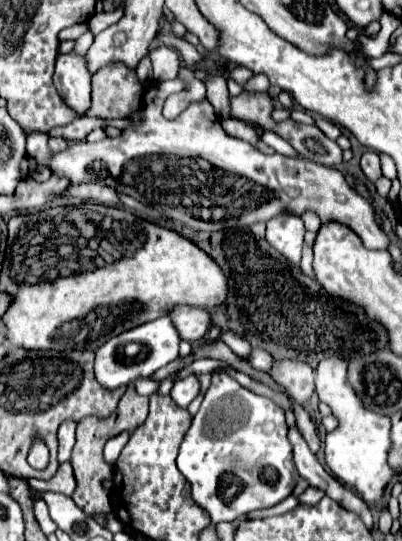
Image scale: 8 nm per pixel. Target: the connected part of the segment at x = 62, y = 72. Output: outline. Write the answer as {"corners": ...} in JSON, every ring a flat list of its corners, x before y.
{"corners":[[70,52,56,56,54,86,58,94,76,112,84,112,90,106,90,74,84,56]]}

